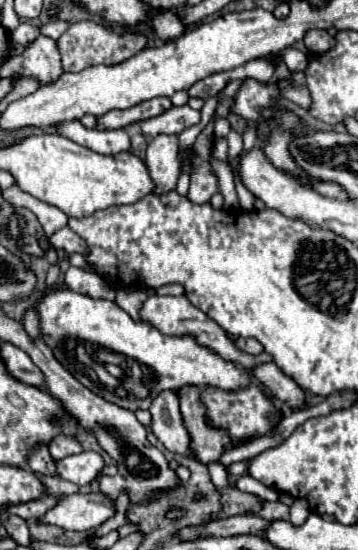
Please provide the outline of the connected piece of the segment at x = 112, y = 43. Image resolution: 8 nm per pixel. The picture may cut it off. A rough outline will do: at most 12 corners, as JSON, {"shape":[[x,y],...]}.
{"shape":[[81,20],[57,40],[65,72],[119,64],[147,46],[141,32]]}

